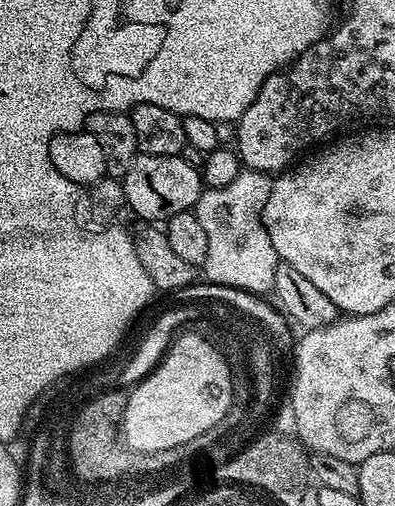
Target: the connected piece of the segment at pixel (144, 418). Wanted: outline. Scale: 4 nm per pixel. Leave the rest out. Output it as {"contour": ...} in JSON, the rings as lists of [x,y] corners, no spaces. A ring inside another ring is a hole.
{"contour":[[[180,335],[159,368],[127,391],[123,441],[138,453],[157,454],[160,450],[176,450],[214,428],[234,403],[234,371],[224,358],[227,357],[202,336]]]}

